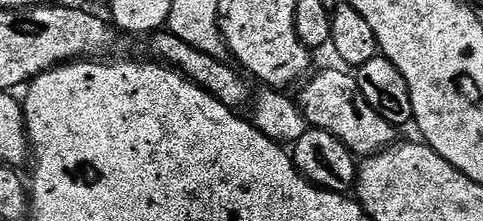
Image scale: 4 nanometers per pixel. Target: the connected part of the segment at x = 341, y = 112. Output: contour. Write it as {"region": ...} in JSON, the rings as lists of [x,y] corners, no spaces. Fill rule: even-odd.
{"region":[[[343,68],[338,69],[323,70],[320,74],[312,73],[298,87],[300,90],[297,103],[308,127],[333,132],[333,136],[337,136],[356,156],[370,156],[387,146],[394,146],[397,141],[397,127],[389,124],[385,116],[375,112],[369,100],[361,96],[354,73]]]}

